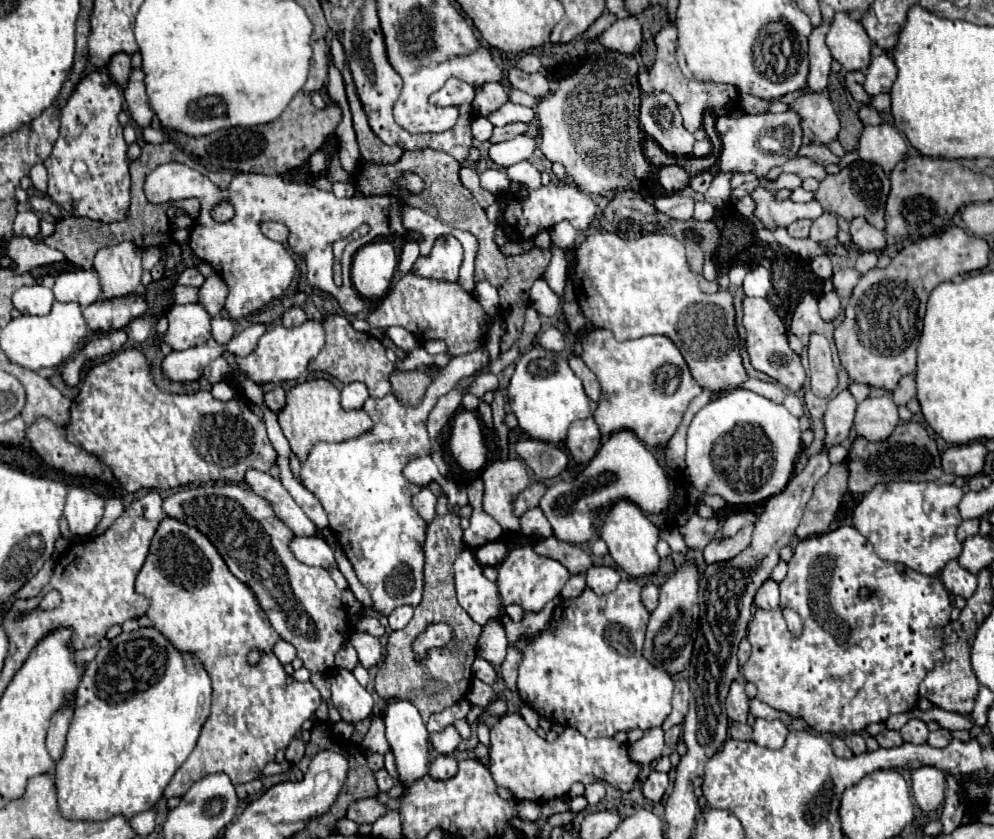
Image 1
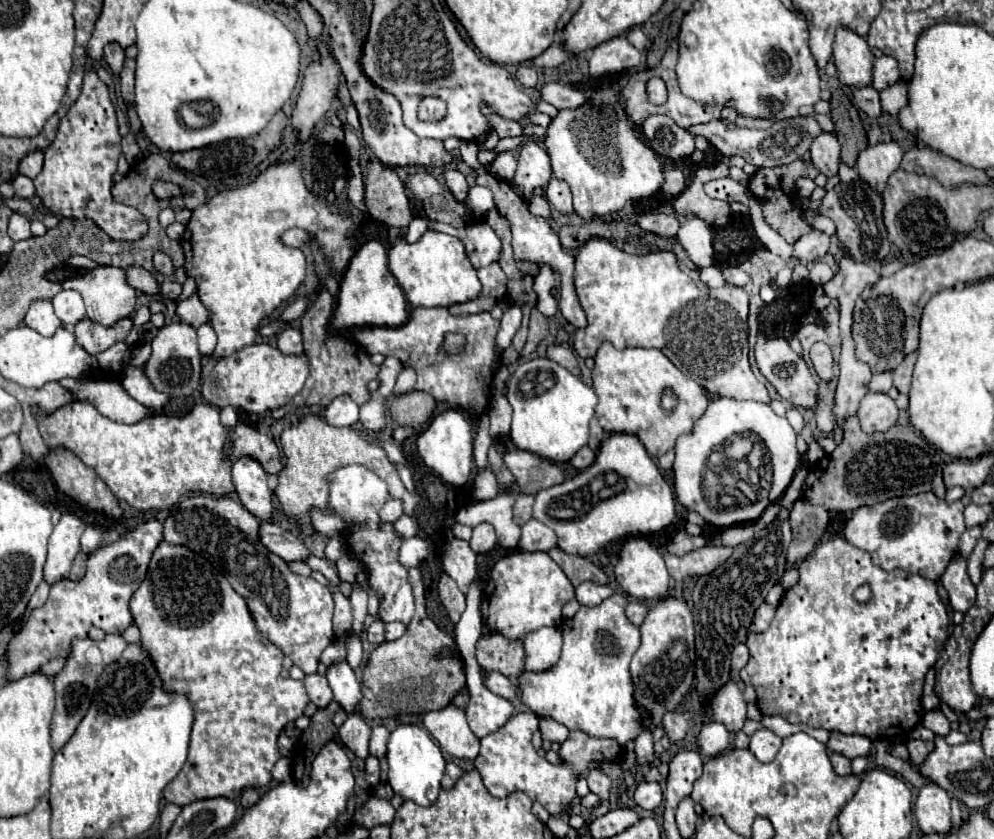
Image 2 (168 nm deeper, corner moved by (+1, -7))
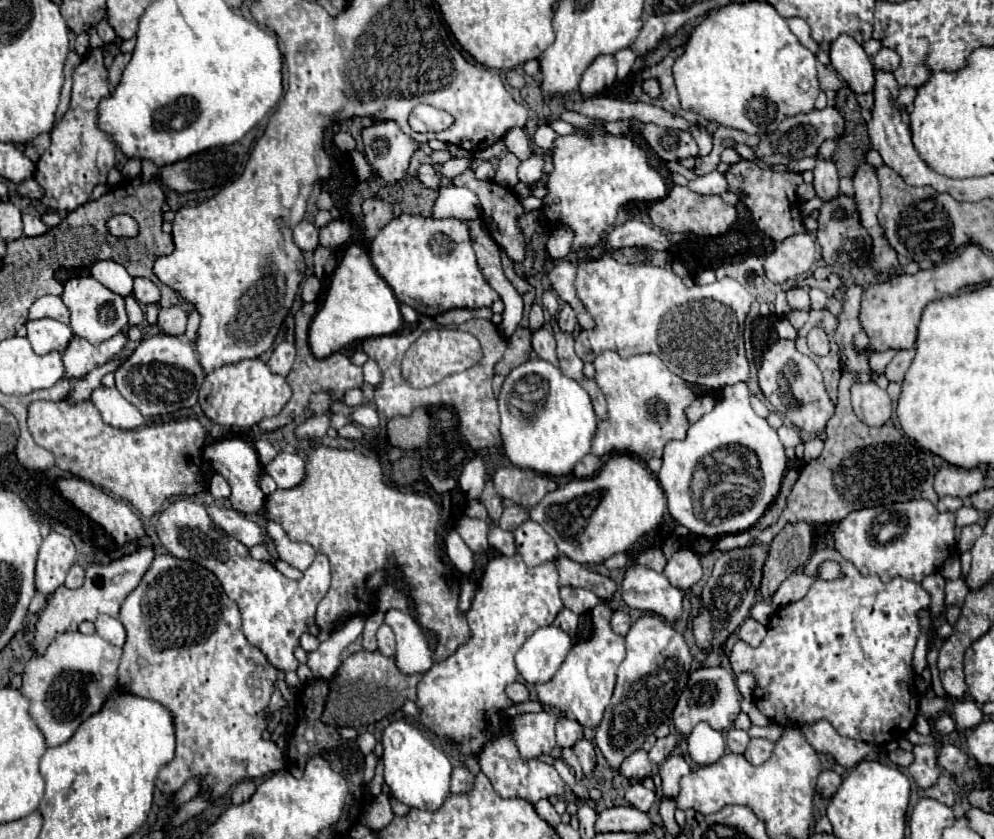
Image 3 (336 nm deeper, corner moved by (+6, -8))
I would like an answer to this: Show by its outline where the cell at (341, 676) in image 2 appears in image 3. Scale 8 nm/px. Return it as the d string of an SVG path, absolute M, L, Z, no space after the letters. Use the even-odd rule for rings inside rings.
M366 616L350 618L342 628L334 630L330 638L320 642L320 646L314 652L308 652L308 668L316 678L330 680L334 676L334 672L340 666L342 650L362 634L364 622Z

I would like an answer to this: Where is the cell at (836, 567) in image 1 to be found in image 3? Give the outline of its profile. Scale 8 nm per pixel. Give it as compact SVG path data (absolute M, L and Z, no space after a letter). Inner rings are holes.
M826 548L826 550L820 550L816 552L810 562L804 566L804 574L812 576L814 578L814 584L812 588L808 590L808 594L798 600L798 602L792 602L788 606L782 606L774 612L774 616L770 618L768 622L768 634L766 638L762 640L762 644L758 648L752 648L748 646L746 642L738 640L730 652L730 664L732 664L732 670L736 674L740 674L742 670L748 670L756 676L756 688L754 688L754 704L758 706L758 710L768 718L772 720L774 724L780 724L780 726L802 726L802 724L812 724L816 720L828 720L834 730L840 734L840 736L848 736L848 738L854 738L854 740L862 740L862 742L868 742L868 744L876 744L876 746L884 746L888 744L890 740L900 740L906 736L906 732L914 726L914 720L918 716L918 708L920 708L920 702L918 702L918 690L916 690L916 678L914 678L914 670L912 670L912 652L914 652L914 646L916 646L916 638L918 638L918 632L920 632L920 624L918 624L918 610L922 608L928 608L930 606L930 594L918 584L918 582L912 582L912 580L904 580L904 578L894 578L890 582L882 582L878 576L862 576L848 560L844 560L834 548ZM826 560L832 560L832 562L838 562L842 566L842 584L830 584L830 582L822 582L818 578L818 568L822 562Z

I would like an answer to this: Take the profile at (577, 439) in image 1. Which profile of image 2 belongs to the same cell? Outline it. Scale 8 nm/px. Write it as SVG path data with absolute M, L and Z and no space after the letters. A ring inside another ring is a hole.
M583 447L583 449L579 449L579 451L575 453L575 457L571 459L571 465L573 465L575 469L585 469L585 467L589 467L593 461L595 461L595 453L591 451L591 447Z

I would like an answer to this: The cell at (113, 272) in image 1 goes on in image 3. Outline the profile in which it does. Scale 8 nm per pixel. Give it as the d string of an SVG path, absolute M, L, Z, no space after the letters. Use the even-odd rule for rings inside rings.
M80 276L80 278L68 280L64 284L62 302L70 310L70 328L72 328L74 336L80 336L80 338L88 340L90 344L100 344L100 342L116 336L118 332L122 332L128 326L124 298L110 292L106 286L102 286L92 276Z

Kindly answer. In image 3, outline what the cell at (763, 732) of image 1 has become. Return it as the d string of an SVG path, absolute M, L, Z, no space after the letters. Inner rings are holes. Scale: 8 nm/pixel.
M752 738L744 756L750 764L764 764L772 756L772 750L774 750L774 742L764 738Z

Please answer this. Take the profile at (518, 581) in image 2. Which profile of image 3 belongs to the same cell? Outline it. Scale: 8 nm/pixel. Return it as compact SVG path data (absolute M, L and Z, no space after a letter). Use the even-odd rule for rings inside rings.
M520 554L492 558L478 584L472 606L466 612L470 638L462 646L458 646L452 656L434 664L428 672L424 672L418 682L416 704L420 708L420 722L438 738L456 746L466 756L476 756L484 748L484 744L498 734L512 734L516 748L524 760L536 758L540 754L550 754L552 748L556 746L556 736L554 736L556 716L552 712L538 712L538 714L522 712L516 716L508 716L506 708L510 708L514 702L506 696L506 686L518 680L518 668L514 662L518 648L522 648L526 638L530 638L538 628L550 626L562 608L564 604L558 594L558 572L552 562L532 568L524 564Z

